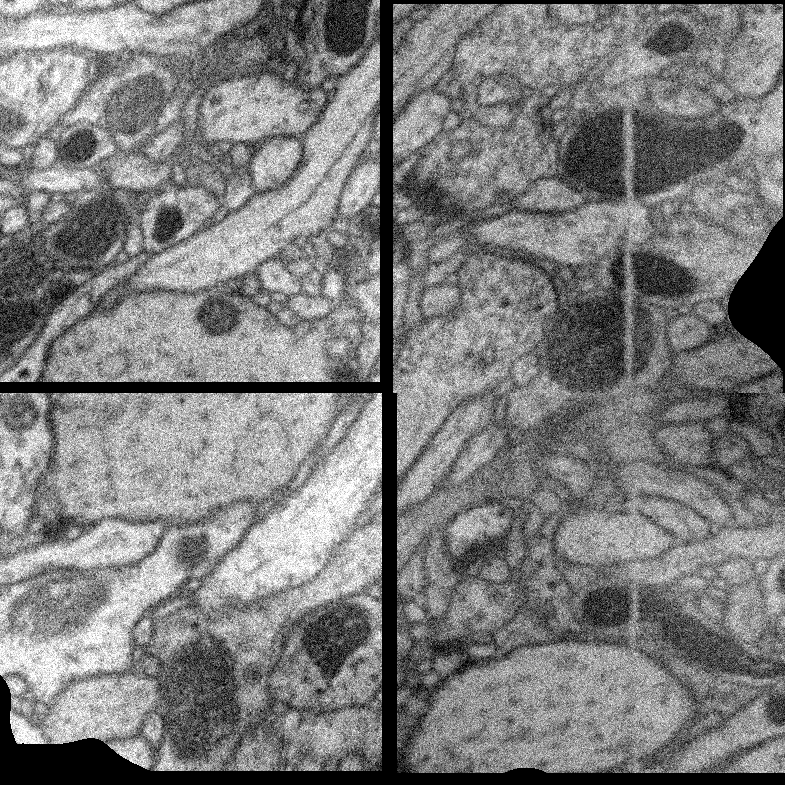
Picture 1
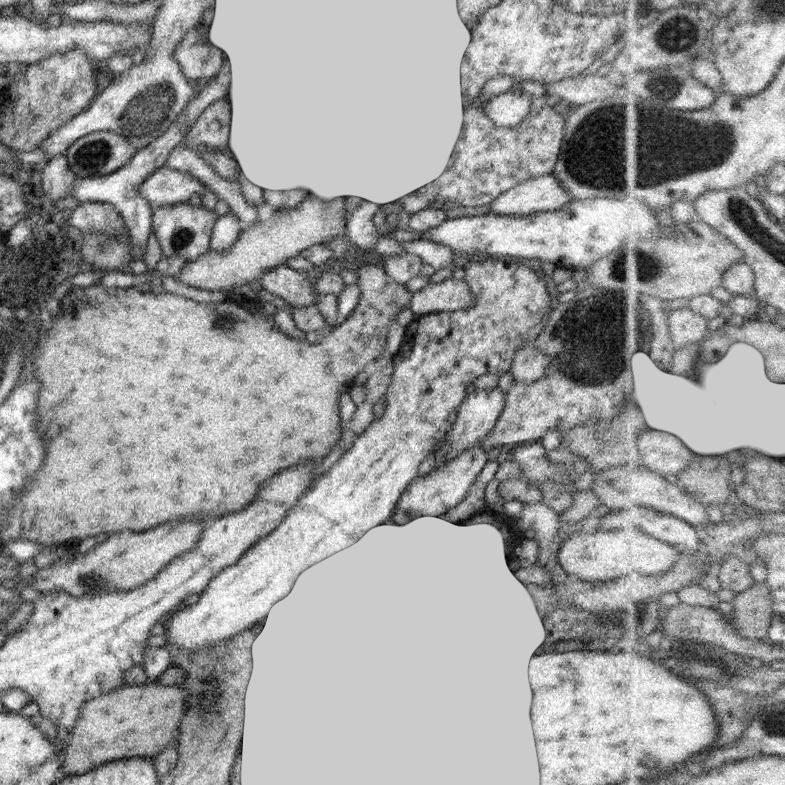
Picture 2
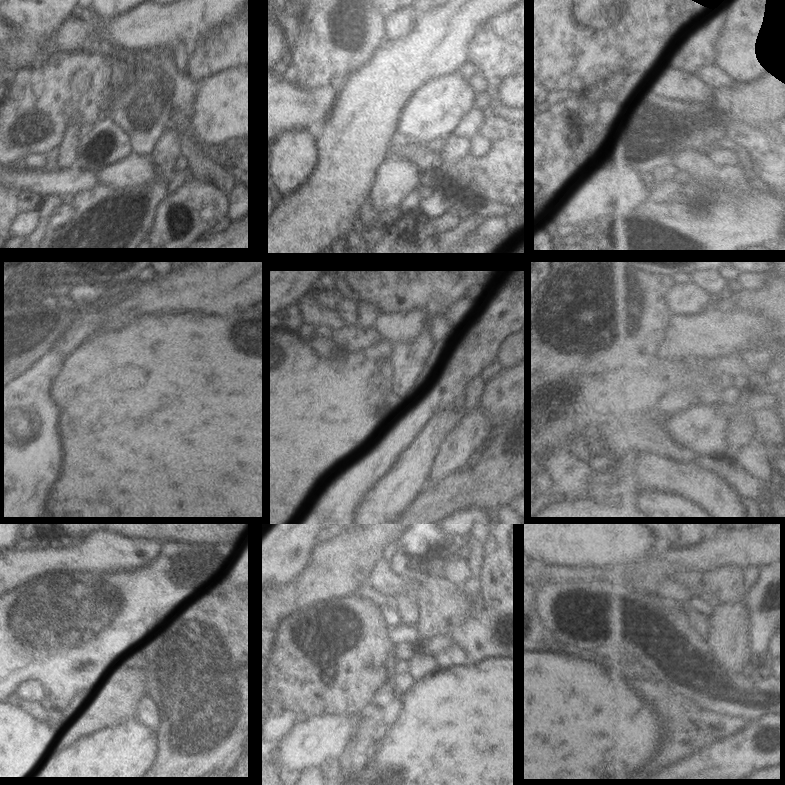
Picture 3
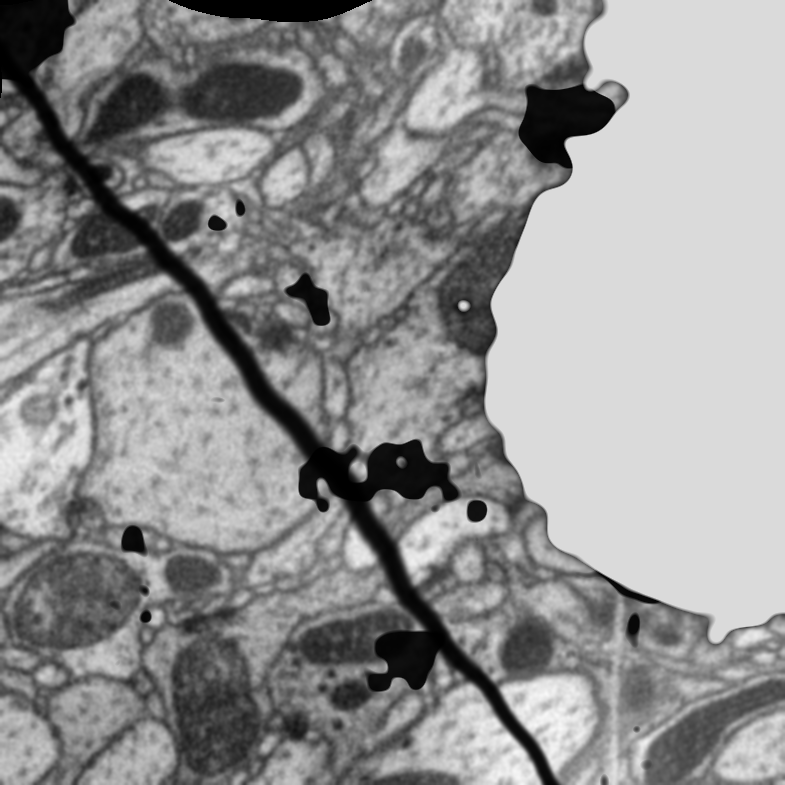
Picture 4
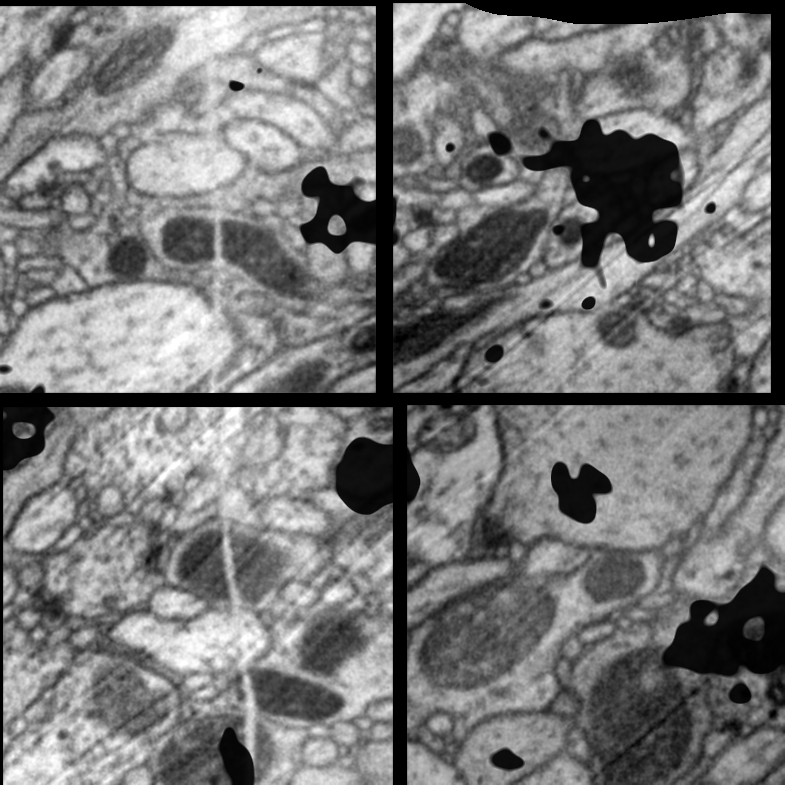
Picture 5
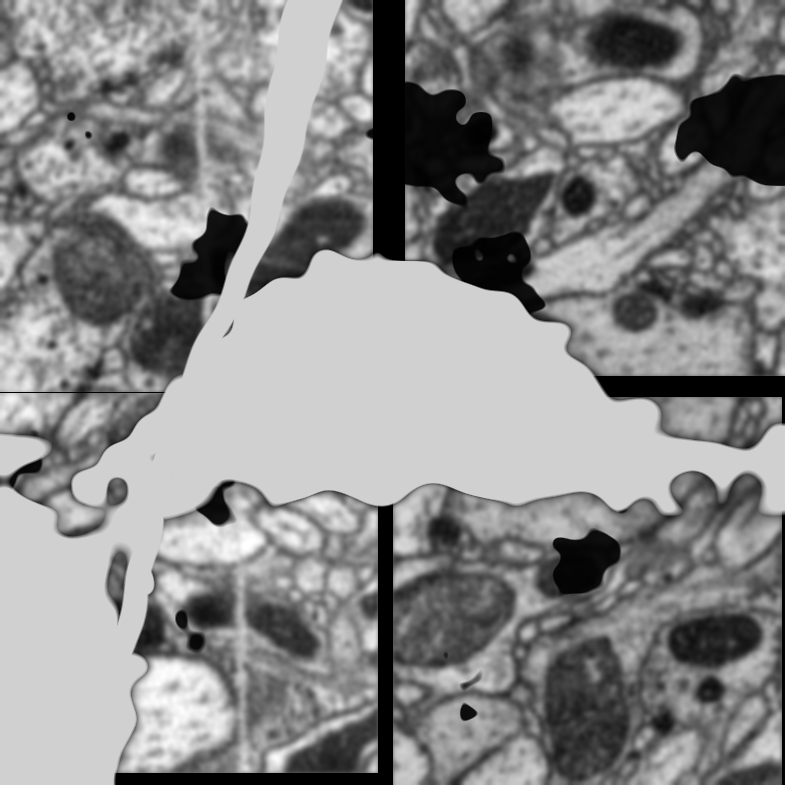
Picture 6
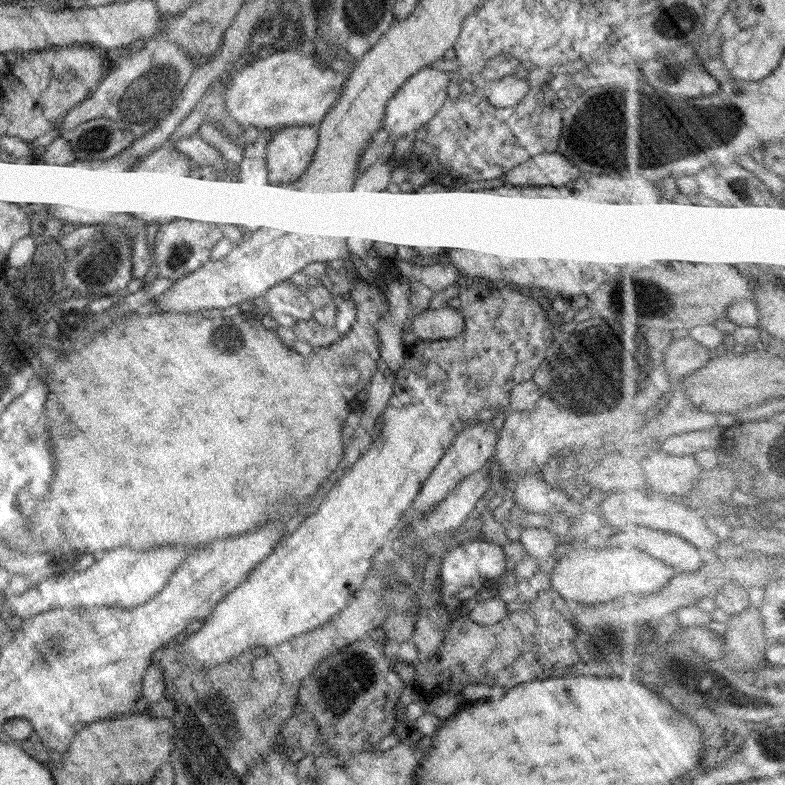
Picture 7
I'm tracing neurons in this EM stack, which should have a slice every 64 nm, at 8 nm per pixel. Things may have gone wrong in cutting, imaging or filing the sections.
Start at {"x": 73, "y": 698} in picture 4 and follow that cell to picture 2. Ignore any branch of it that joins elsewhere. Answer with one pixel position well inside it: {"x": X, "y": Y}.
{"x": 140, "y": 720}

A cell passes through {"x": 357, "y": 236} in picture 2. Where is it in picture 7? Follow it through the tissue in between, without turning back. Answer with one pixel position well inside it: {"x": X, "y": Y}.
{"x": 368, "y": 186}

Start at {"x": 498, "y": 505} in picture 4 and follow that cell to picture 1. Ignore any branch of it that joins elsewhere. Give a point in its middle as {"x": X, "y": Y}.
{"x": 471, "y": 531}

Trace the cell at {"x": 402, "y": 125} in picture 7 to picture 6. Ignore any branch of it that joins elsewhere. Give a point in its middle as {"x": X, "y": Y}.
{"x": 1, "y": 105}

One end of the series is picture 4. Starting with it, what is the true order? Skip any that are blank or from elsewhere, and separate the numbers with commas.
4, 6, 5, 3, 1, 7, 2

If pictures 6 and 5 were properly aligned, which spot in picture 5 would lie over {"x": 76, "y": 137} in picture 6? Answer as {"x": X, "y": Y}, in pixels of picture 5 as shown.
{"x": 112, "y": 554}

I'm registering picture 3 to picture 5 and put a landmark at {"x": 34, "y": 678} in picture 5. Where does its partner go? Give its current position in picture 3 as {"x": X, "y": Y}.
{"x": 456, "y": 280}

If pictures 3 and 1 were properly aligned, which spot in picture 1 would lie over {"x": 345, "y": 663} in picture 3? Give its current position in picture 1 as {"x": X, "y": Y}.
{"x": 350, "y": 659}

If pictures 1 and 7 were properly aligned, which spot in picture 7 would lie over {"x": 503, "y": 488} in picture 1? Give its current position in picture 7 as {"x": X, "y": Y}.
{"x": 497, "y": 527}

